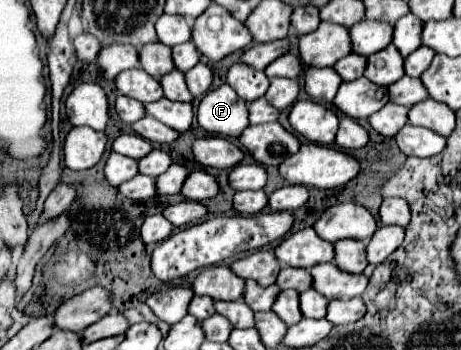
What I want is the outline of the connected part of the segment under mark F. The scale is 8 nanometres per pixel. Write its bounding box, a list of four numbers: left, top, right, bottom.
[197,83,249,137]

